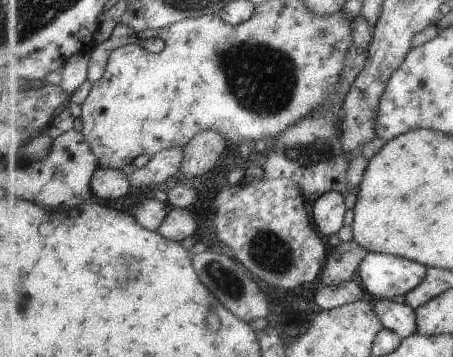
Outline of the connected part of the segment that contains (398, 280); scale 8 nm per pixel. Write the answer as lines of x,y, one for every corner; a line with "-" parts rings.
370,253
361,264
359,279
375,300
407,295
428,276
429,266
390,253

